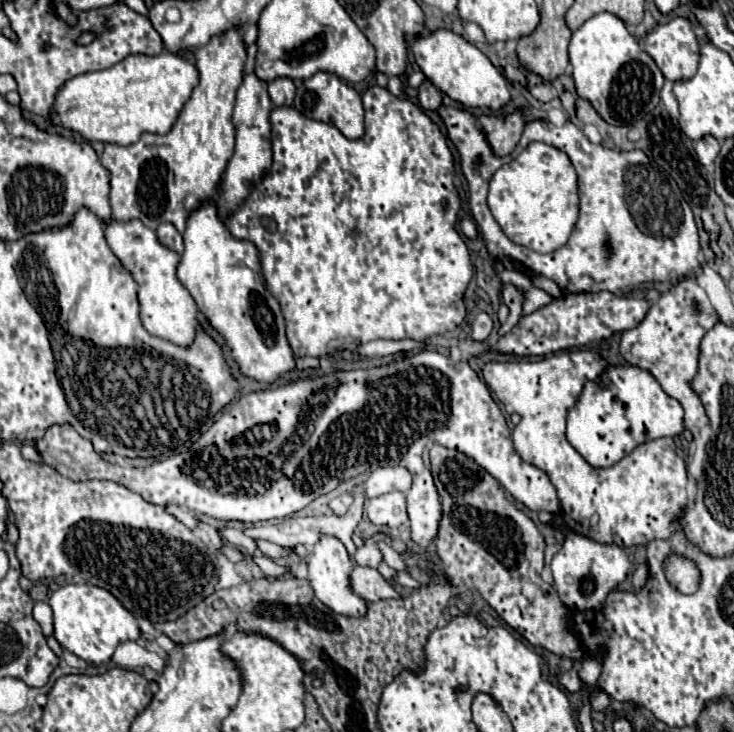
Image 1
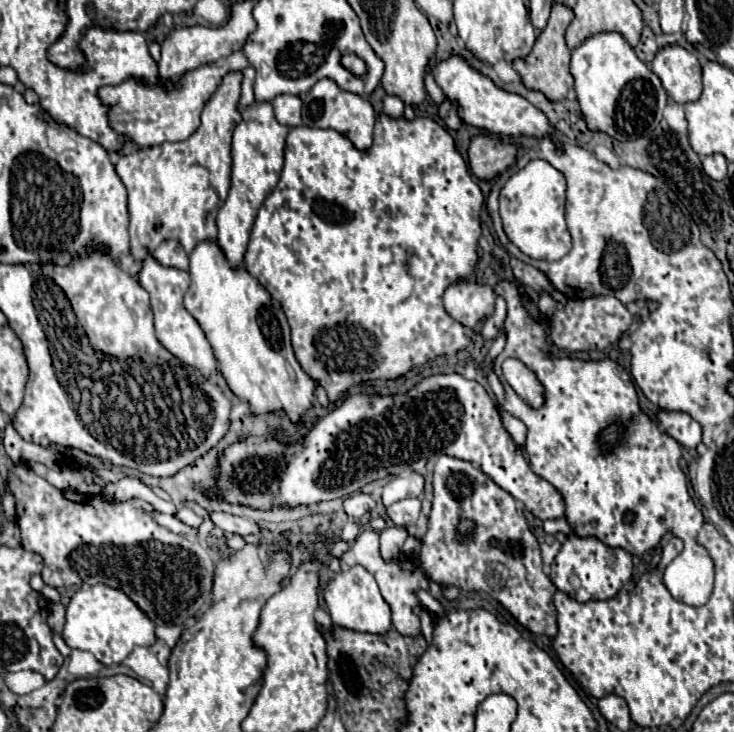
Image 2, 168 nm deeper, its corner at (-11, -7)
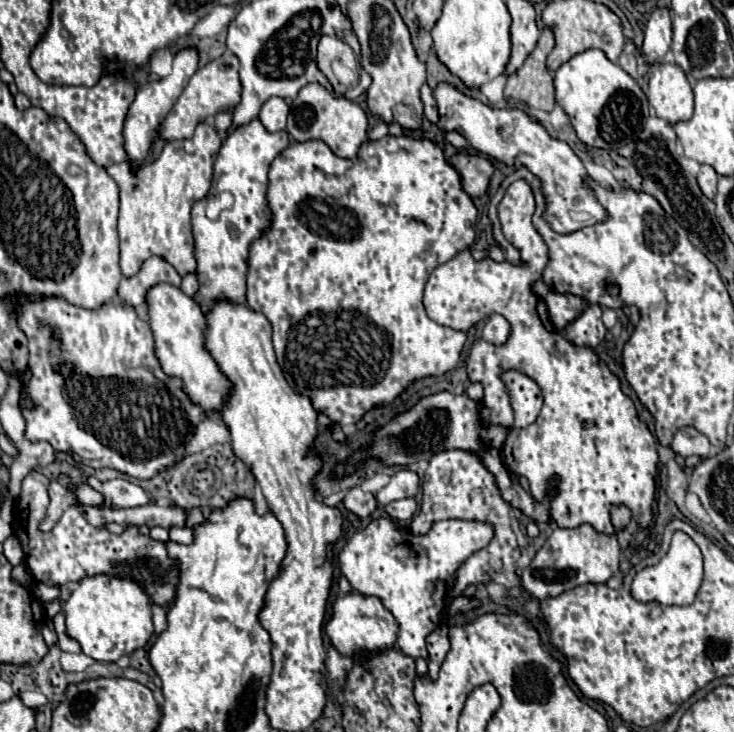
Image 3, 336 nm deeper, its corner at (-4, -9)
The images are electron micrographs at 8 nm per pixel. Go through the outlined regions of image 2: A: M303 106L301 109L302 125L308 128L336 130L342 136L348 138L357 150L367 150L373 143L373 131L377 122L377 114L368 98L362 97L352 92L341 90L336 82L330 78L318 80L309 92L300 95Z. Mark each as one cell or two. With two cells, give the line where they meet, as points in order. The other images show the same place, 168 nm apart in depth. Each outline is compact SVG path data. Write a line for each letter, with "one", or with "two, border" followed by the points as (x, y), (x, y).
A: one

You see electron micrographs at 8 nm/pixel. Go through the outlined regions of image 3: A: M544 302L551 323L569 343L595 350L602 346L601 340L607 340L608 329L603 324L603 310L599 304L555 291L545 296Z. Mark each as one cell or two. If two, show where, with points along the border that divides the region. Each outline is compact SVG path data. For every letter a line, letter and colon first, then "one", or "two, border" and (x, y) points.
A: two, border (588, 303), (574, 318), (560, 330)

